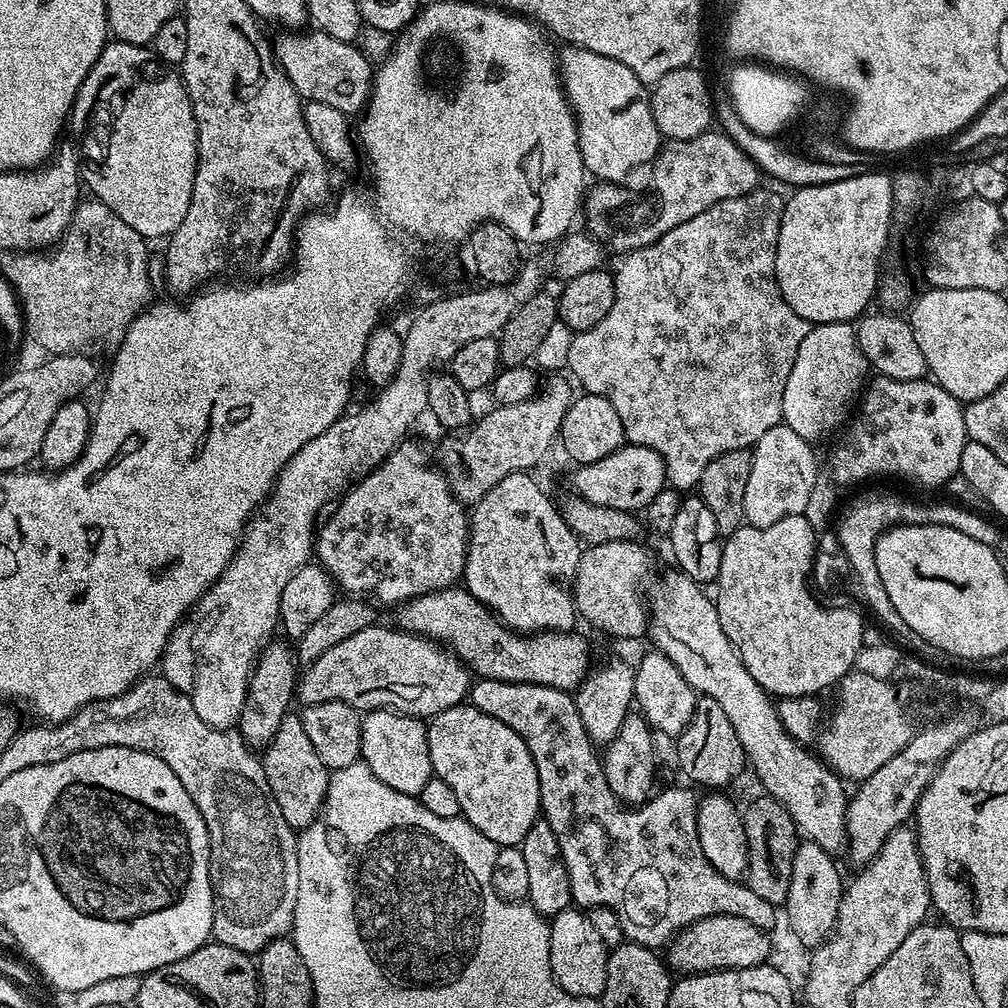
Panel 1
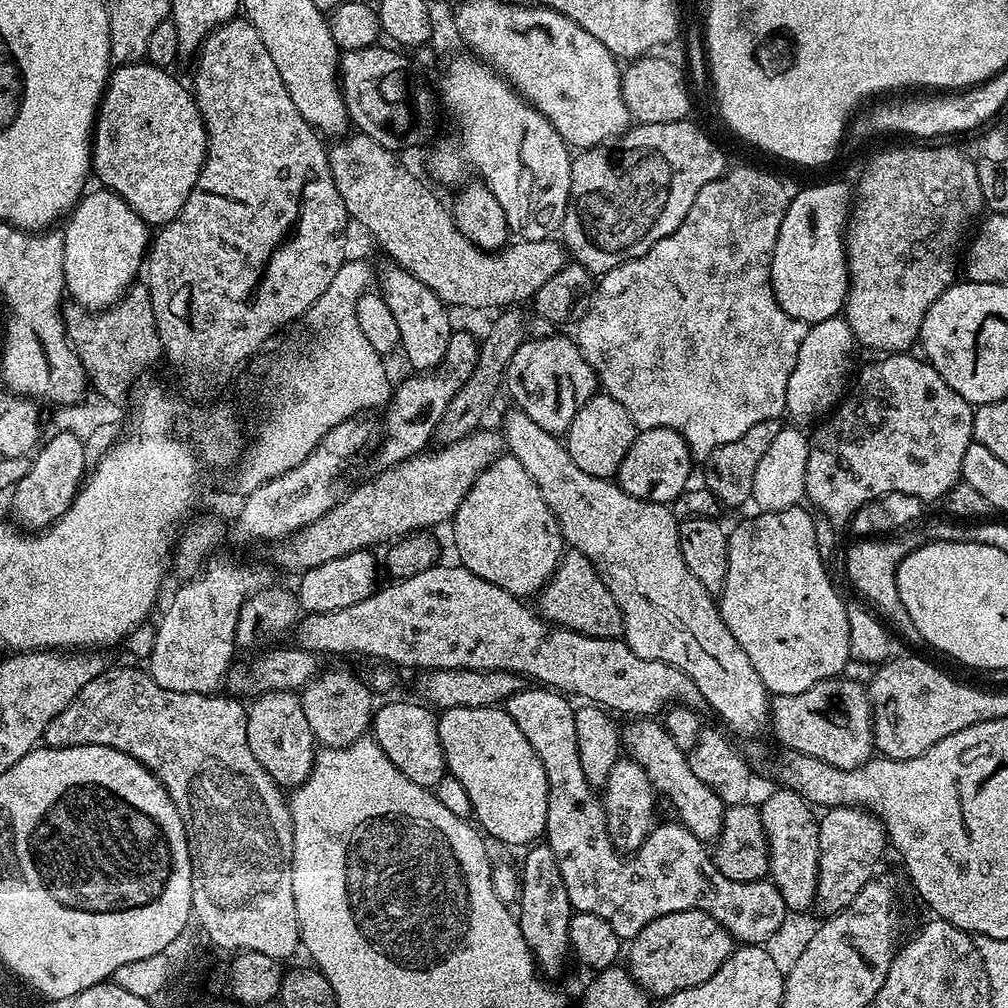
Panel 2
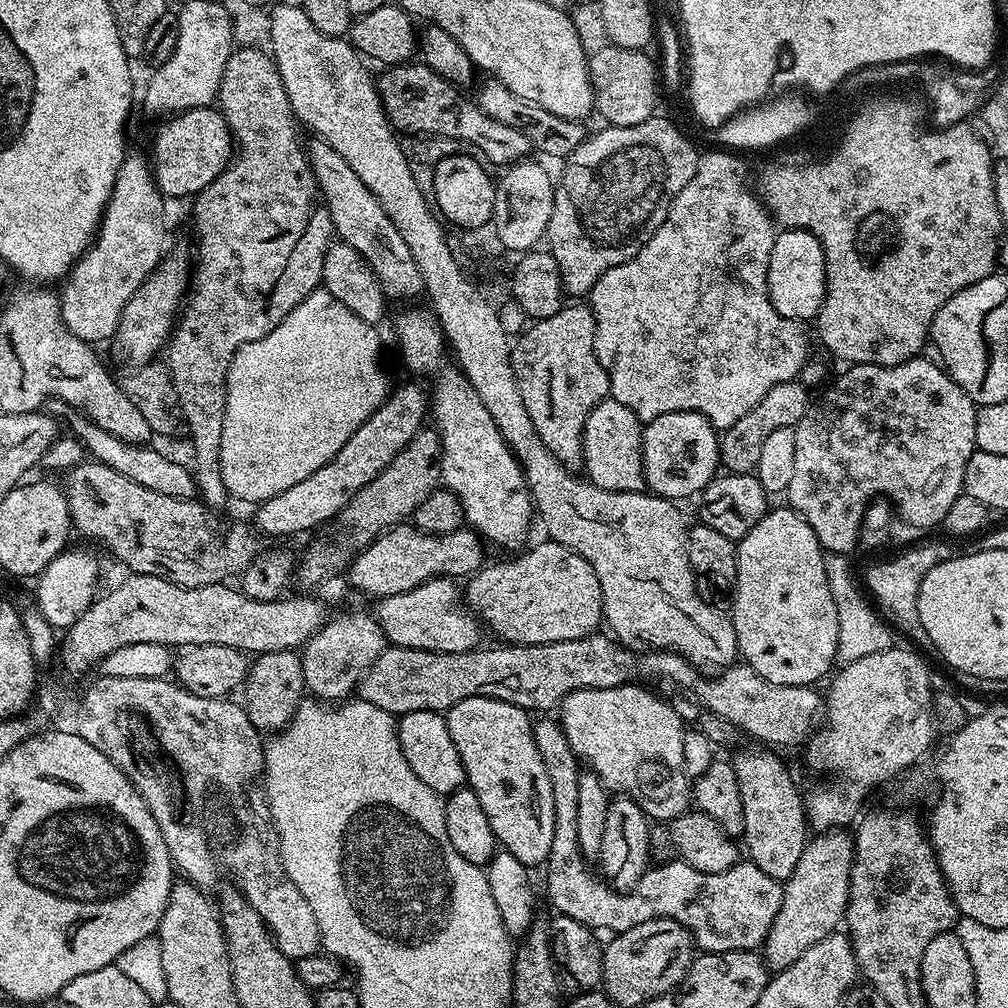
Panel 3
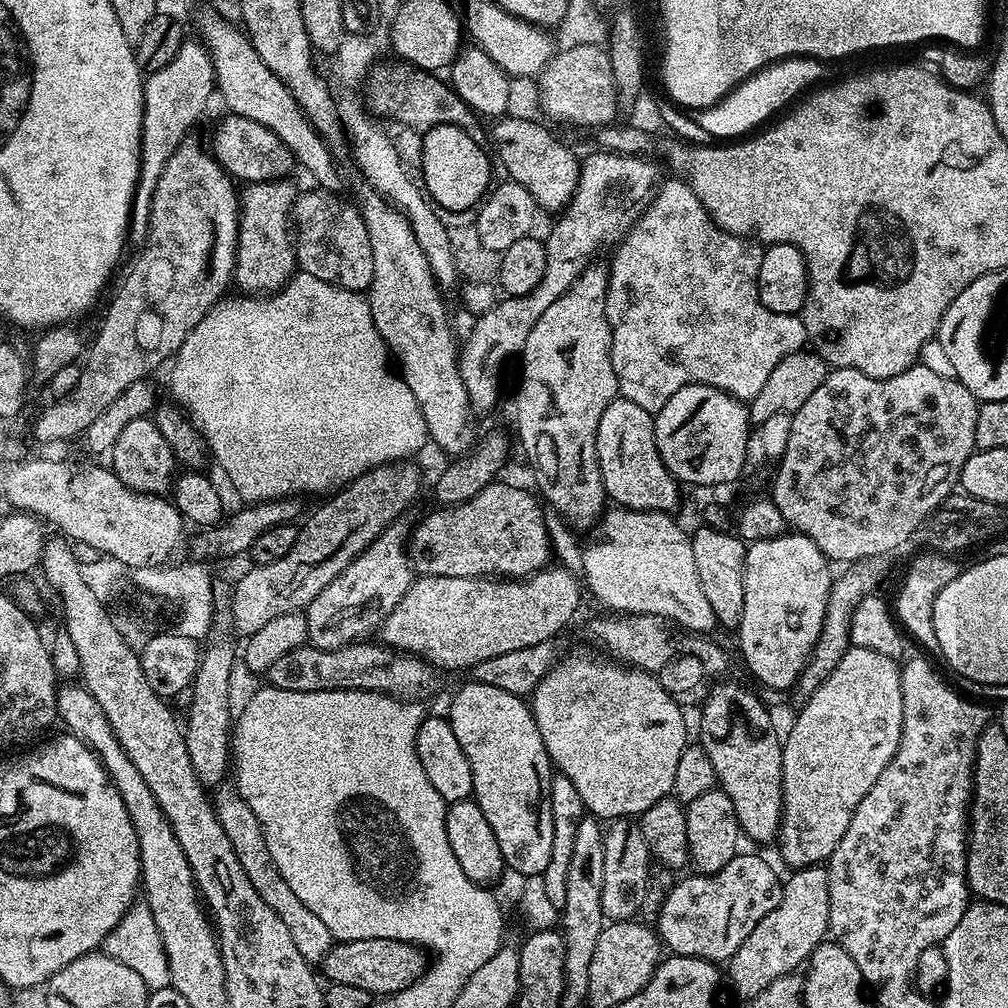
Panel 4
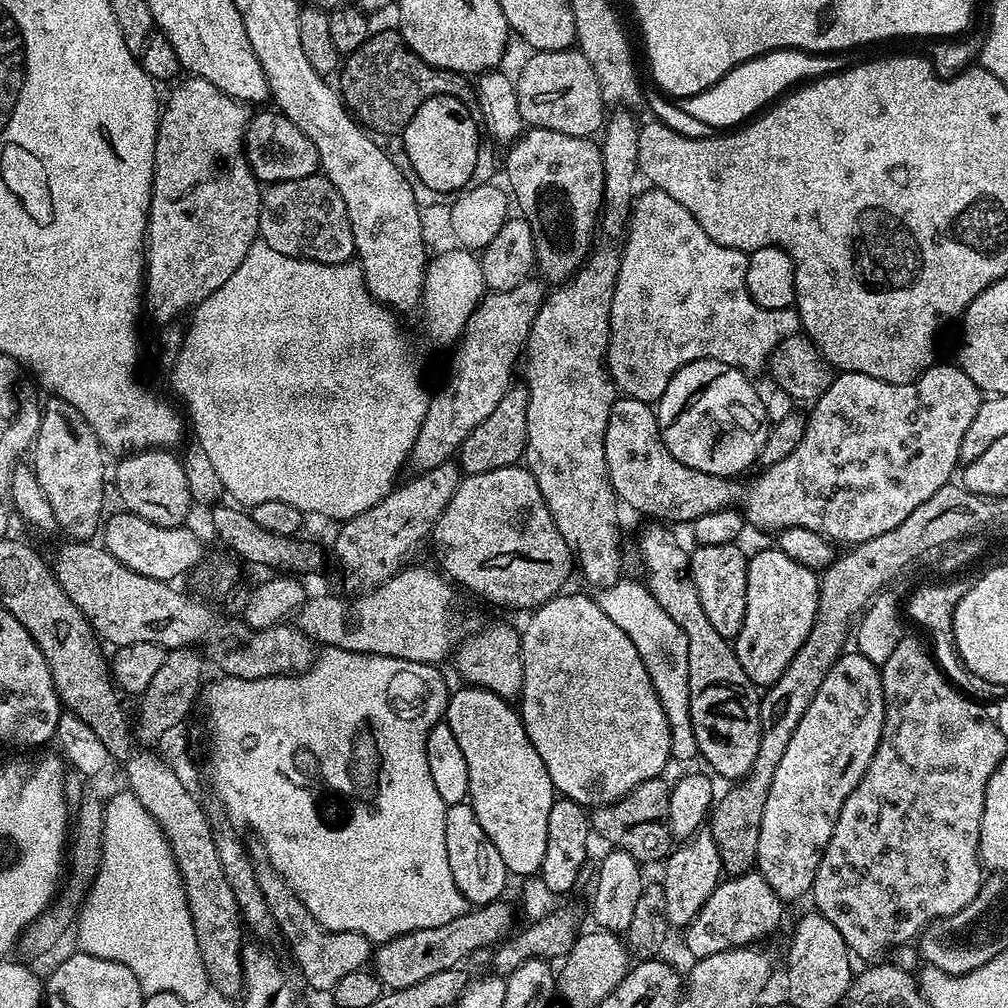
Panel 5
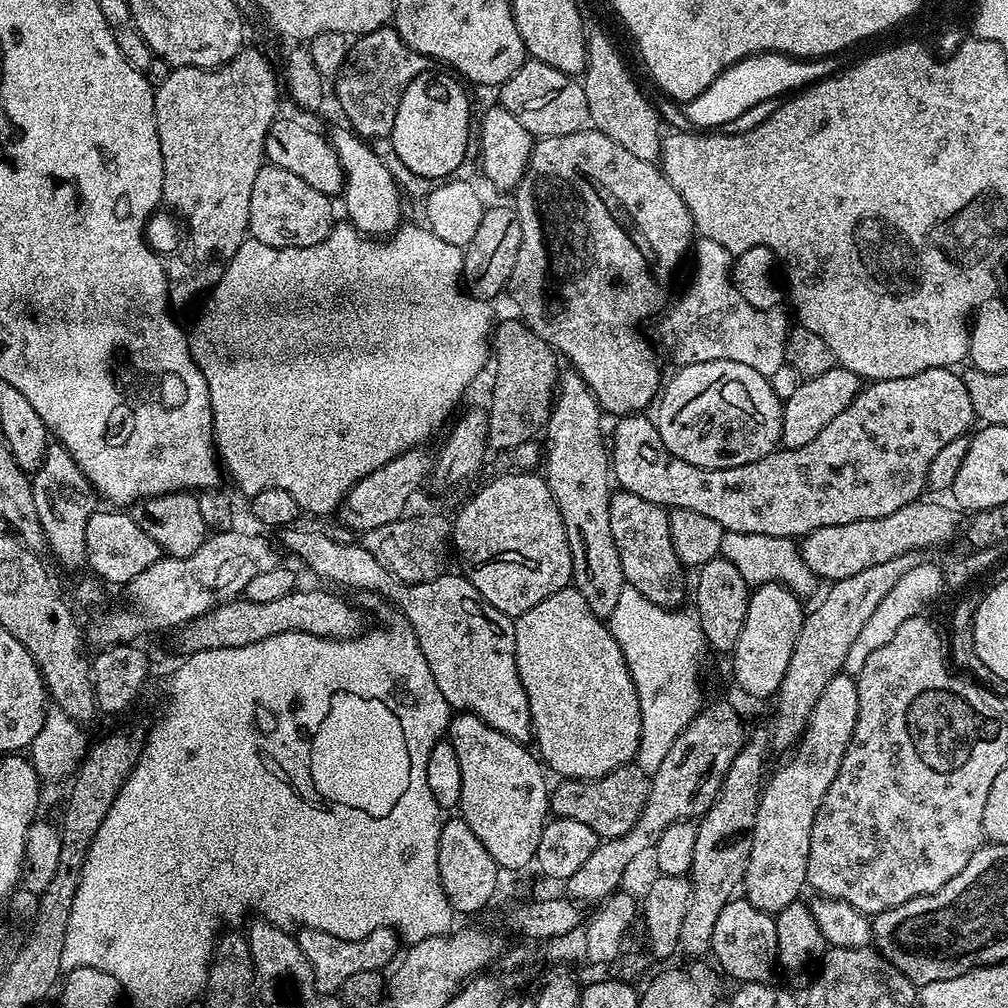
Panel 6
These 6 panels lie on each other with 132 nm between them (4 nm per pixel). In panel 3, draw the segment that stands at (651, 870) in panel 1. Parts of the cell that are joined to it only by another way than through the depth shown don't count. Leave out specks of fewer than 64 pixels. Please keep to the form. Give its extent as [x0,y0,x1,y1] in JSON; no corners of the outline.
[532,718,784,953]

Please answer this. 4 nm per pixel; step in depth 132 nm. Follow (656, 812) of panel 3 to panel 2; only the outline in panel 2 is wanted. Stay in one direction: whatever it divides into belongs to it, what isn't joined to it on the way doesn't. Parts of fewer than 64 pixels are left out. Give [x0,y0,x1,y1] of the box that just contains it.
[622,718,726,842]

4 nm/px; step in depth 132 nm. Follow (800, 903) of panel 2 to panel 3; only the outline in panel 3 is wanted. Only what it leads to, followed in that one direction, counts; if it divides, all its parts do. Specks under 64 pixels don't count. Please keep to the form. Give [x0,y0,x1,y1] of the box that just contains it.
[730,749,810,882]

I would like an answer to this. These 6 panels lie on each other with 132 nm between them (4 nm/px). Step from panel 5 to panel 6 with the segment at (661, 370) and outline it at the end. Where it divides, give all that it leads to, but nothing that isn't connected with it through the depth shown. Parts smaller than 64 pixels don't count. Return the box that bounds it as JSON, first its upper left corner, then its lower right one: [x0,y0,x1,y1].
[655,239,790,377]

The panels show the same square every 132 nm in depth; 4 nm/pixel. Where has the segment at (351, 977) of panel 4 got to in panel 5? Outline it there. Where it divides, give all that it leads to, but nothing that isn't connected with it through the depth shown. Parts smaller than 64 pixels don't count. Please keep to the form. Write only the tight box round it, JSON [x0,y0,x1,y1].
[372,900,514,989]

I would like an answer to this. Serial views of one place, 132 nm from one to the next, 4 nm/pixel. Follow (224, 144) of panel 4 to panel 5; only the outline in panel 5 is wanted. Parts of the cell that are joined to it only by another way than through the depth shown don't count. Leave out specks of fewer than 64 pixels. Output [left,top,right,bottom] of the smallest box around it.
[244,110,318,185]

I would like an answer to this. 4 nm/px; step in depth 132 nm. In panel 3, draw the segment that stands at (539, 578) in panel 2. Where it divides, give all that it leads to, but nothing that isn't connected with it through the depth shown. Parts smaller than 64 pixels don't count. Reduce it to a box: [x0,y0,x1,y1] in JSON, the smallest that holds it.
[396,308,534,549]

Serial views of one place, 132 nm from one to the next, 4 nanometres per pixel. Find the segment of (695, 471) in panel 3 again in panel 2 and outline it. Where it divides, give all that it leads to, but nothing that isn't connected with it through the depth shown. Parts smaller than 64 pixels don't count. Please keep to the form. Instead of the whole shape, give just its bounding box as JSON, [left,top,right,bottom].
[614,428,692,505]

